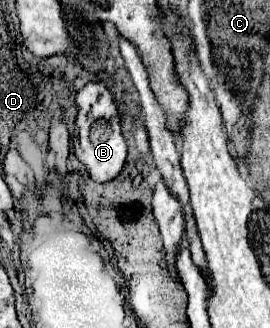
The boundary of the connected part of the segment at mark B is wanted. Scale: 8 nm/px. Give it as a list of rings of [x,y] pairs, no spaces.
[[[89,82],[76,95],[78,115],[76,115],[76,127],[74,127],[74,153],[78,161],[88,169],[90,177],[96,183],[106,183],[118,177],[124,159],[126,159],[126,141],[120,133],[120,121],[118,111],[112,101],[109,89],[98,82]]]

